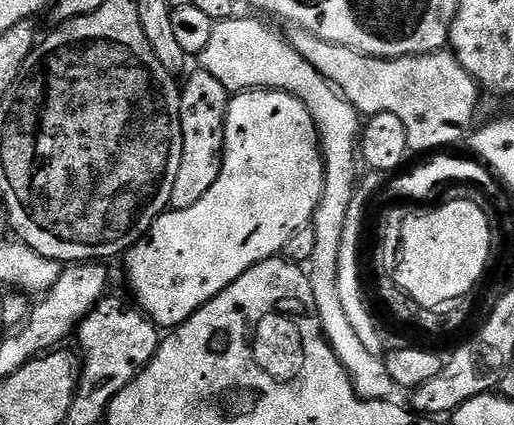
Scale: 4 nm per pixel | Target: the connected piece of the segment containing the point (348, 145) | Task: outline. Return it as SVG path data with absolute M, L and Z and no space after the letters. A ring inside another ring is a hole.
M234 16L215 22L211 32L211 41L205 51L199 55L200 69L211 72L223 88L227 88L230 95L241 94L245 90L282 90L291 96L295 96L311 112L313 123L317 126L317 132L321 140L321 162L325 165L323 176L323 196L319 196L319 204L313 213L312 227L315 232L315 252L311 252L311 260L307 264L307 273L311 280L311 293L315 296L315 308L321 321L321 333L329 342L329 347L335 352L335 356L343 364L343 368L349 374L357 395L371 400L389 400L394 397L395 387L391 380L391 372L387 372L384 357L372 354L370 343L359 340L351 320L347 320L347 312L343 309L343 300L339 300L339 248L343 244L343 224L347 224L347 212L351 209L353 193L359 185L359 139L363 125L362 115L358 114L354 106L349 103L337 87L332 86L323 75L315 72L303 56L293 46L288 37L280 38L269 26L264 26L257 18L241 18Z

